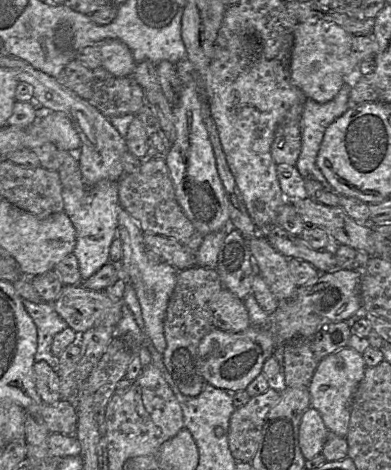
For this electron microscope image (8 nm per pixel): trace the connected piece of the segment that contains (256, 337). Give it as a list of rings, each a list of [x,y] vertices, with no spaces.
[[[333,269],[298,286],[294,295],[278,302],[276,310],[268,315],[263,327],[250,325],[238,333],[214,328],[205,335],[197,348],[197,367],[205,382],[227,392],[245,390],[248,384],[262,373],[267,358],[278,346],[294,337],[313,337],[324,324],[346,321],[361,307],[359,294],[360,274],[353,269]]]

